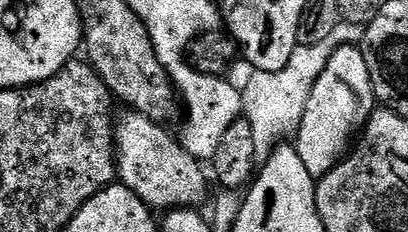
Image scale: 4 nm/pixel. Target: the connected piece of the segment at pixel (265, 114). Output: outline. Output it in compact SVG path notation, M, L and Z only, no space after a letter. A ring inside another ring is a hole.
M346 26L341 29L340 35L324 38L324 42L316 42L316 46L299 44L296 50L292 50L292 58L288 58L288 66L284 66L284 70L254 73L248 89L241 92L241 115L252 126L252 138L256 141L256 161L265 162L279 144L289 141L297 133L308 94L312 94L312 86L316 86L316 78L324 74L328 58L332 58L338 48L361 45L362 37L357 27Z

